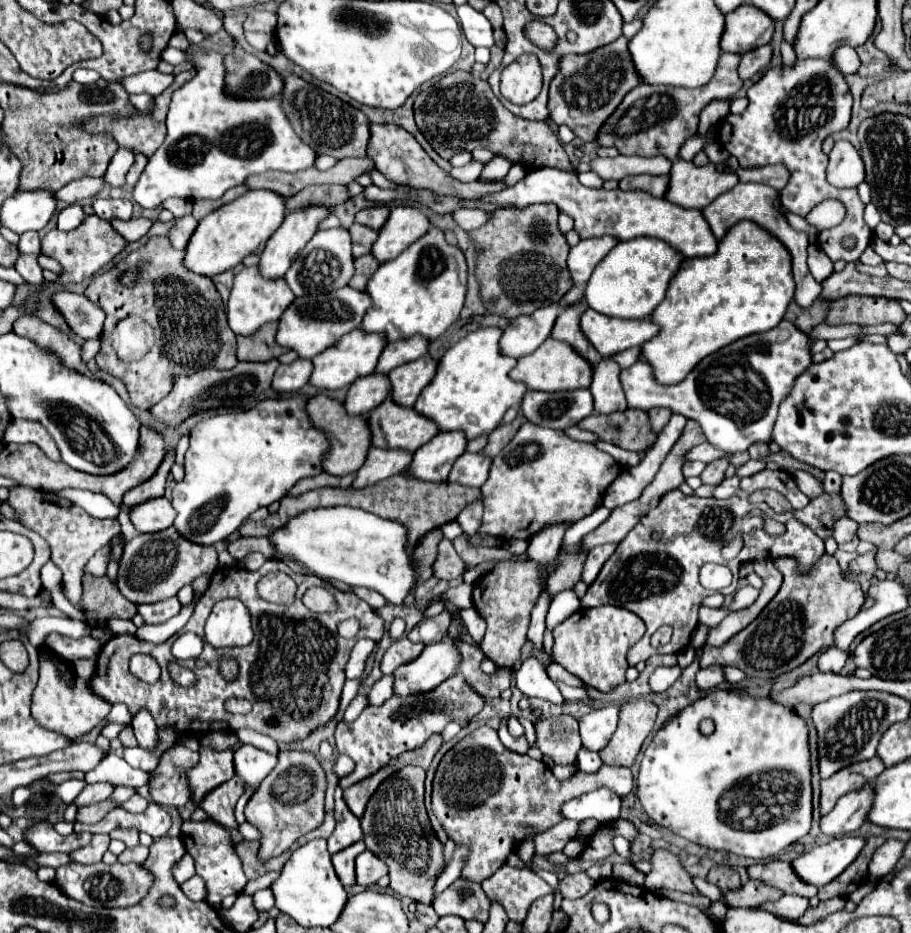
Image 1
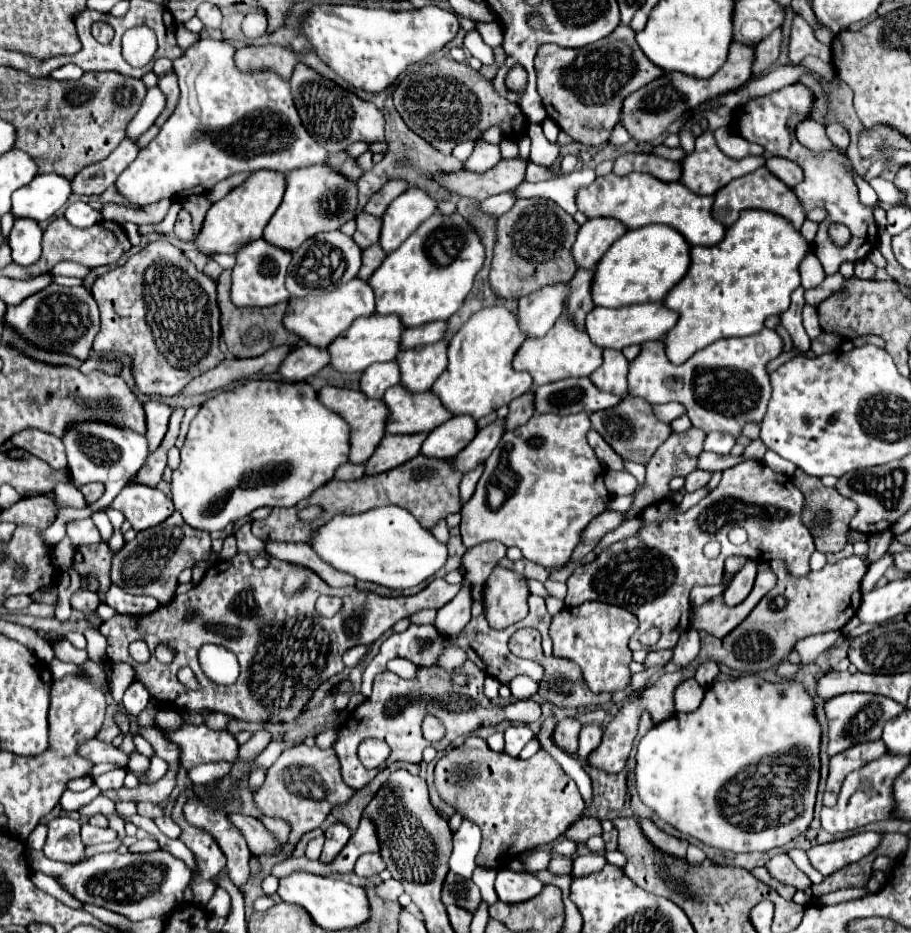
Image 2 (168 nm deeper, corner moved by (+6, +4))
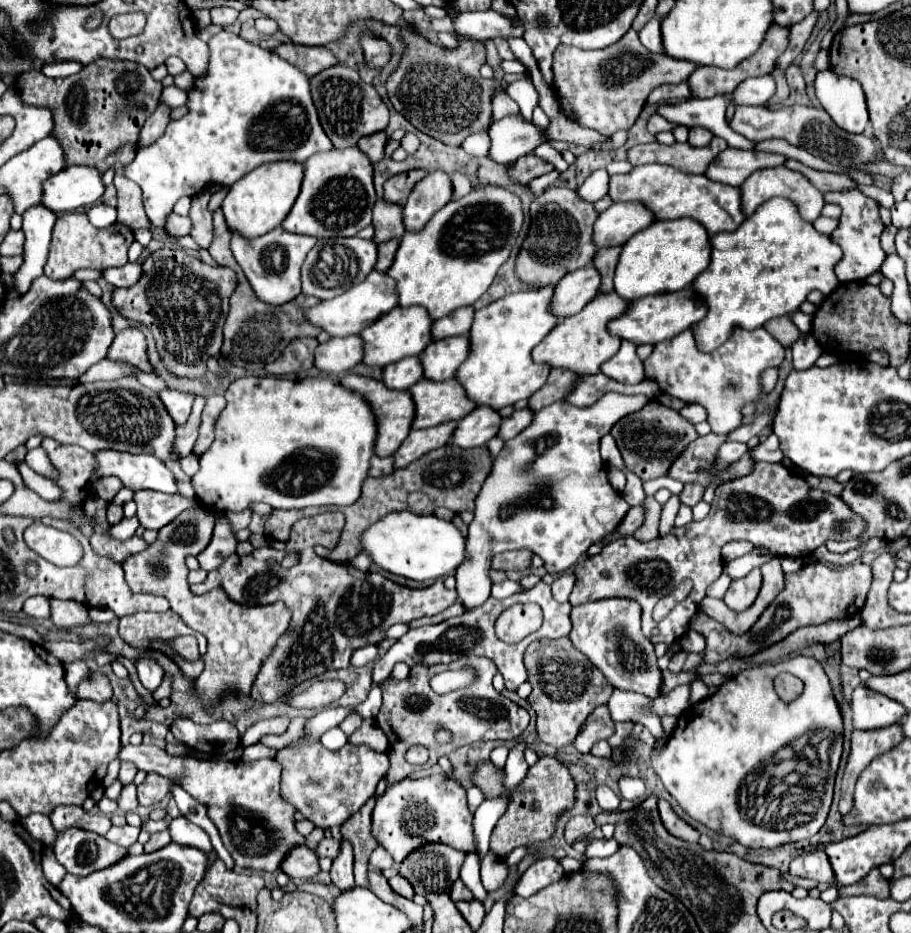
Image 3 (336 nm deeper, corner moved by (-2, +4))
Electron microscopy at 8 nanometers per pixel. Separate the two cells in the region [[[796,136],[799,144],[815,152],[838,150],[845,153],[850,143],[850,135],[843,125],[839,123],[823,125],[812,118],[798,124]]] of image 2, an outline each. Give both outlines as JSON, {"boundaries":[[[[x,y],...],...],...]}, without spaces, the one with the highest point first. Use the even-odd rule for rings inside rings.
{"boundaries":[[[[808,118],[799,123],[796,127],[796,136],[799,144],[811,149],[811,151],[836,150],[835,145],[827,138],[826,124],[823,125],[815,119]]],[[[826,123],[826,135],[831,140],[831,143],[835,145],[836,150],[842,153],[846,152],[850,143],[850,135],[843,125],[839,123]]]]}

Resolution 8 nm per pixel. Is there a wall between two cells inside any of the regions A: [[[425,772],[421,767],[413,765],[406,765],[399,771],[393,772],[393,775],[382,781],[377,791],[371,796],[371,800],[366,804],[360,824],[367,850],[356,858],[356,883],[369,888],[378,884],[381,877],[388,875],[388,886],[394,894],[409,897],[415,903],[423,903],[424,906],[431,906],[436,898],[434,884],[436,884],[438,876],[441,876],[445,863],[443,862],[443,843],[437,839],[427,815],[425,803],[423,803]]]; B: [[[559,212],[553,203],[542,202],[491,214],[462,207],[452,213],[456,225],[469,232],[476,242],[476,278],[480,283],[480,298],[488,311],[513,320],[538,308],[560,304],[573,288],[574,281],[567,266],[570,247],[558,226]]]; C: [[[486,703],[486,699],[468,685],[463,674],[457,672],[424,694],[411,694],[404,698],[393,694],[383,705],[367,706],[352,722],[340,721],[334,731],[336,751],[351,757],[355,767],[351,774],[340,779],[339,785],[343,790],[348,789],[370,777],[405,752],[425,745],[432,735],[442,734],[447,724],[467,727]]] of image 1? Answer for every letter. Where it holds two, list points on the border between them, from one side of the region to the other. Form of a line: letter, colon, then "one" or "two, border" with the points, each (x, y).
A: two, border (367, 850), (371, 850), (386, 864), (388, 874)
B: two, border (490, 214), (486, 222), (469, 232)
C: one

